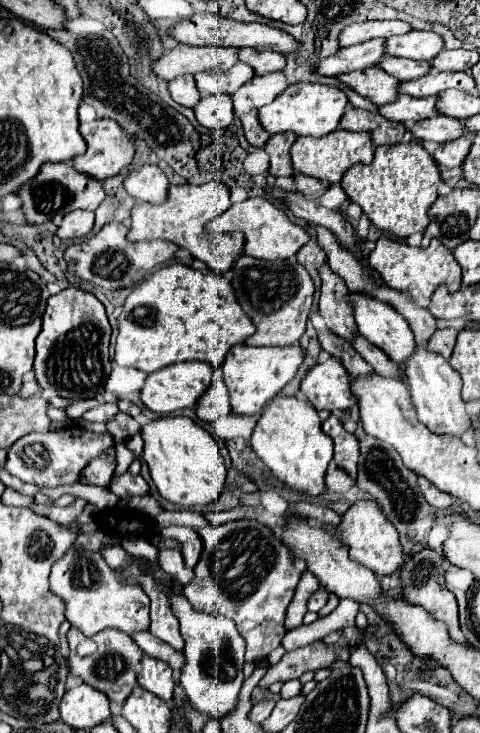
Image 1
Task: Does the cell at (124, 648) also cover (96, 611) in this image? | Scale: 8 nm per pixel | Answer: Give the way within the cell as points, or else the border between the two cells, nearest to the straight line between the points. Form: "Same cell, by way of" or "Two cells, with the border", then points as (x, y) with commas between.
Two cells, with the border (72, 627), (78, 628), (88, 637), (107, 628), (117, 629), (129, 635)

